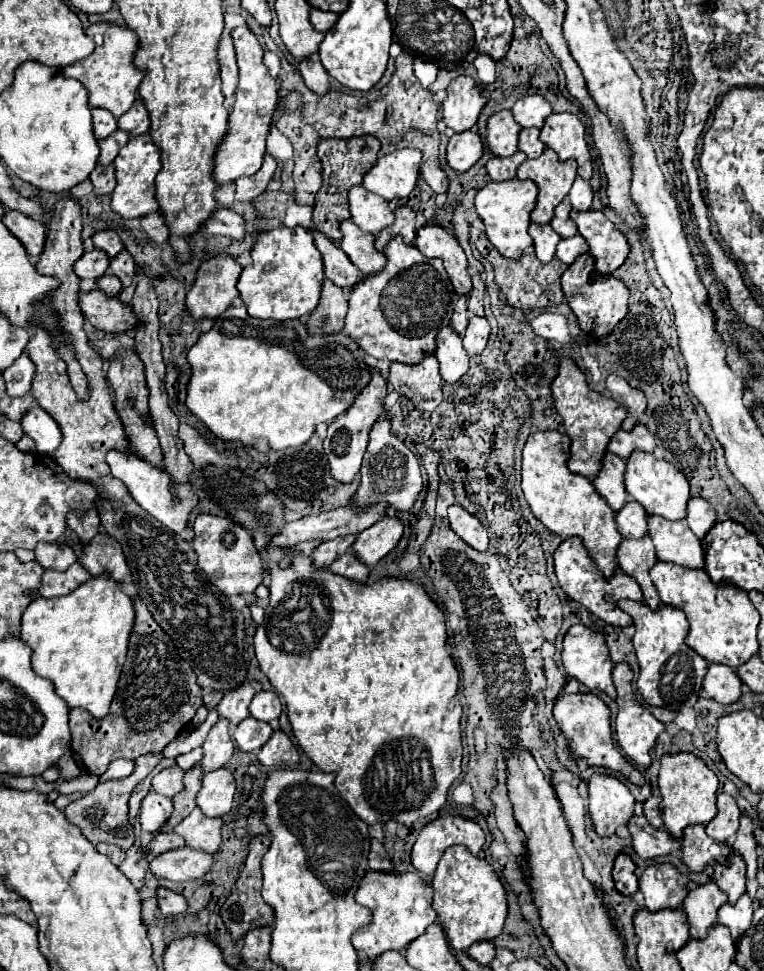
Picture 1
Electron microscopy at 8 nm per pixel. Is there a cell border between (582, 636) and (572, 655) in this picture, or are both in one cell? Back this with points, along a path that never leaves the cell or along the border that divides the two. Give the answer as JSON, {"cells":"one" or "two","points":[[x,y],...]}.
{"cells":"one","points":[[573,645]]}

